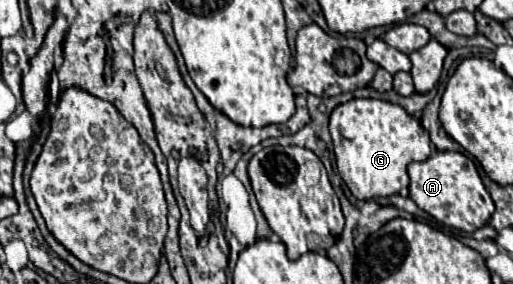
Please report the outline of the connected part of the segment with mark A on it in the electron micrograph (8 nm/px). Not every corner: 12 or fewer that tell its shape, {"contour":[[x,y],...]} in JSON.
{"contour":[[436,152],[408,166],[410,198],[474,232],[494,212],[474,160]]}

